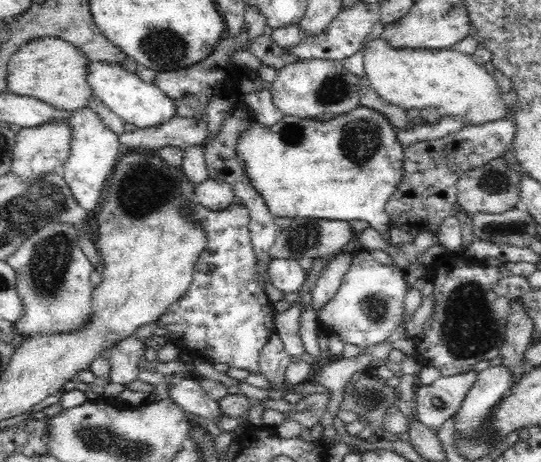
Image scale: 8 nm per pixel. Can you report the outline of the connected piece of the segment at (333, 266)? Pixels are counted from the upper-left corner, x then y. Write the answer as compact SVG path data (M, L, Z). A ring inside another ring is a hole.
M356 251L350 254L337 254L337 256L333 256L334 259L331 258L327 262L327 266L325 266L312 290L312 305L315 311L323 308L323 305L329 303L335 297L341 285L341 280L347 274L347 270L349 270L349 266L351 266L357 253Z

